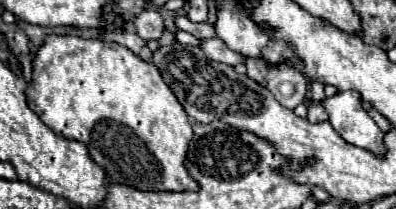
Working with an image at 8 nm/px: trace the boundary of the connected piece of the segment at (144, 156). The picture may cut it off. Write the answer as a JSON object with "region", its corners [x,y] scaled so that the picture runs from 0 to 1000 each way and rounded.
{"region":[[[119,172],[83,297],[83,392],[68,421],[73,517],[149,651],[210,679],[230,756],[265,813],[275,871],[361,919],[467,919],[503,909],[482,852],[467,756],[487,612],[477,555],[412,392],[402,335],[290,201],[215,191],[205,172]]]}

